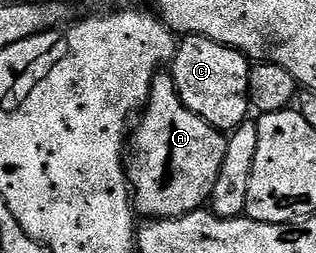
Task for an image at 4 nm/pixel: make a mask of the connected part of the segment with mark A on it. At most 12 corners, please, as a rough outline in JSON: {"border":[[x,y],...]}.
{"border":[[155,76],[132,132],[137,215],[199,211],[226,136]]}

